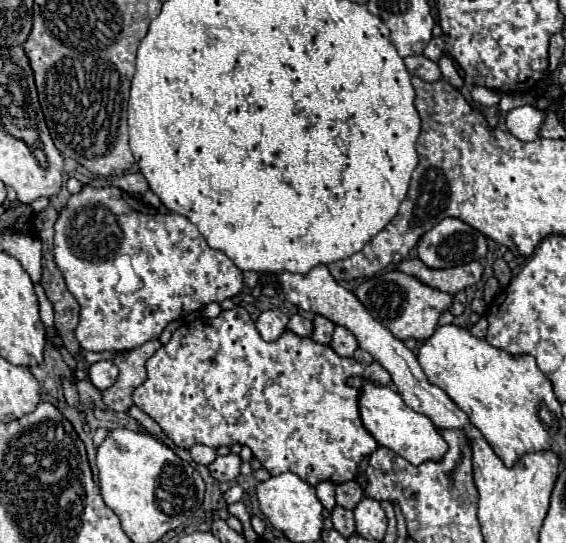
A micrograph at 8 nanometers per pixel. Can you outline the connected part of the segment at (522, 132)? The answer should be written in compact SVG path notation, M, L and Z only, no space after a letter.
M518 106L506 114L506 128L520 140L536 140L542 120L544 110L536 110L532 106Z

